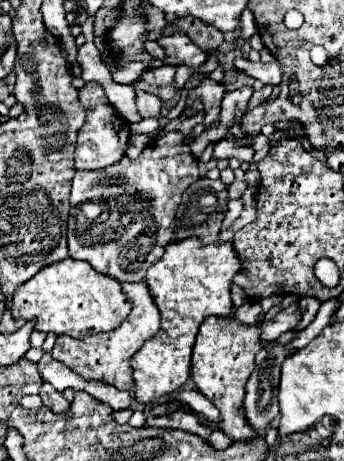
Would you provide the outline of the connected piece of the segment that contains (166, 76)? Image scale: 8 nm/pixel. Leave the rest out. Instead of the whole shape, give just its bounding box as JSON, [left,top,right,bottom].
[144,65,176,87]

